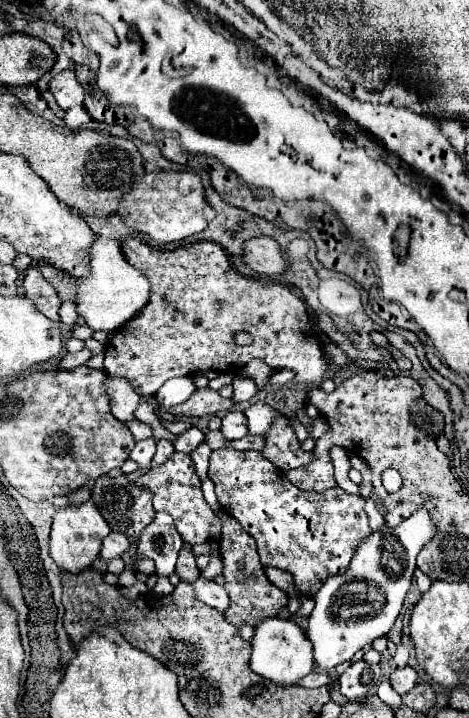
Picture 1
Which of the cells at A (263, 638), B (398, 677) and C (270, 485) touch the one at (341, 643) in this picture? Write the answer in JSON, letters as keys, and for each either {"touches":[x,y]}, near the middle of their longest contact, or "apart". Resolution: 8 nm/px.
{"A":{"touches":[311,645]},"B":"apart","C":{"touches":[345,570]}}

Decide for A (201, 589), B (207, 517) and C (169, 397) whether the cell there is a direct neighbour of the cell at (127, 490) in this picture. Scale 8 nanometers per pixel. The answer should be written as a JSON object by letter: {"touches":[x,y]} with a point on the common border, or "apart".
{"A":"apart","B":{"touches":[141,485]},"C":"apart"}

